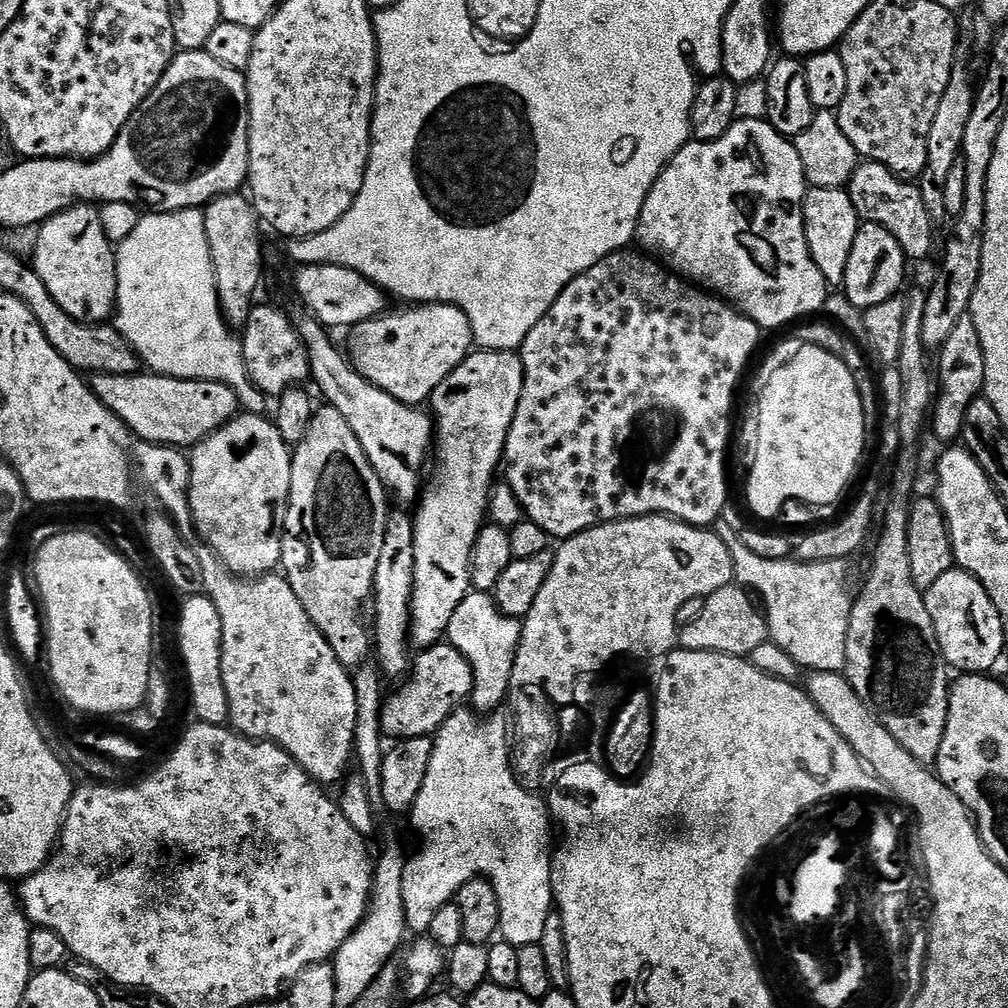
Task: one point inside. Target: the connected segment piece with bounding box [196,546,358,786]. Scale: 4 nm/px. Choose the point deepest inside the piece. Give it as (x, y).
(285, 686)

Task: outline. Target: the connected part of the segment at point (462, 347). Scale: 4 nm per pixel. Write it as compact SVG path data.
M424 304L407 307L408 310L384 314L366 322L358 323L349 329L346 352L352 368L362 374L367 381L386 390L391 397L412 407L427 403L432 392L450 373L471 355L475 340L469 319L462 310L452 304Z

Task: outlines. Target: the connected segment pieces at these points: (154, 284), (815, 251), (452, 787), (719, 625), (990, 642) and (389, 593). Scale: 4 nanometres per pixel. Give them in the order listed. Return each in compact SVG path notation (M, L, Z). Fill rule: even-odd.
M187 208L181 212L154 212L141 215L138 226L130 230L130 234L125 240L119 241L116 253L116 277L118 286L116 287L116 310L114 313L114 327L120 331L130 342L130 346L137 352L145 369L162 376L173 376L183 380L209 380L210 382L222 382L234 390L234 394L240 399L241 409L245 413L262 416L269 411L269 401L260 389L255 388L252 379L248 377L246 362L244 361L244 346L241 337L233 329L229 328L224 320L224 315L220 313L220 303L218 302L218 290L214 282L214 266L210 262L210 246L206 242L206 226L204 225L204 214L199 208Z
M809 187L804 194L804 229L814 266L822 270L822 278L829 286L843 285L846 262L850 262L850 249L854 247L854 234L861 226L860 215L854 210L844 188Z
M460 706L446 718L446 722L442 722L440 728L435 729L429 769L410 809L412 824L420 835L416 852L406 859L402 882L405 922L411 933L427 933L431 919L442 906L451 903L466 882L481 876L494 886L498 897L501 939L516 947L540 943L546 918L554 906L552 819L547 803L536 792L528 792L515 782L509 760L510 720L502 713L497 710L483 716Z
M731 583L714 594L705 596L705 606L696 621L681 627L678 632L680 648L689 648L695 652L726 652L732 654L750 654L754 646L762 646L769 639L765 613L751 600L743 587Z
M959 570L942 574L942 578L924 592L924 601L934 622L934 634L938 638L944 663L960 674L991 673L991 668L1004 652L1006 629L990 594L986 594L976 577Z
M389 511L386 522L386 538L382 538L382 554L378 557L378 570L374 574L372 596L376 600L376 636L374 632L374 656L378 667L385 677L403 677L410 668L410 637L408 634L408 618L412 601L412 583L414 582L414 526L413 517L404 512Z

